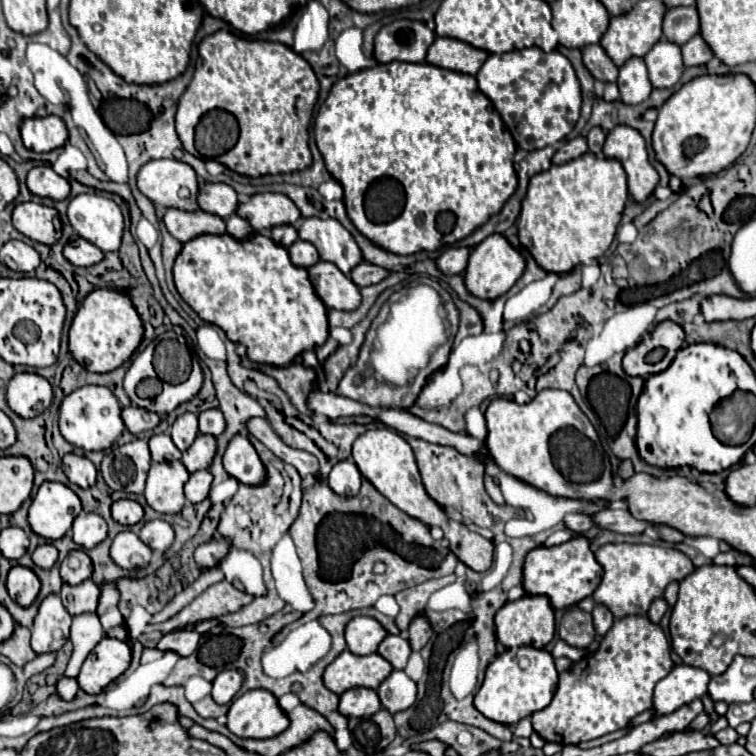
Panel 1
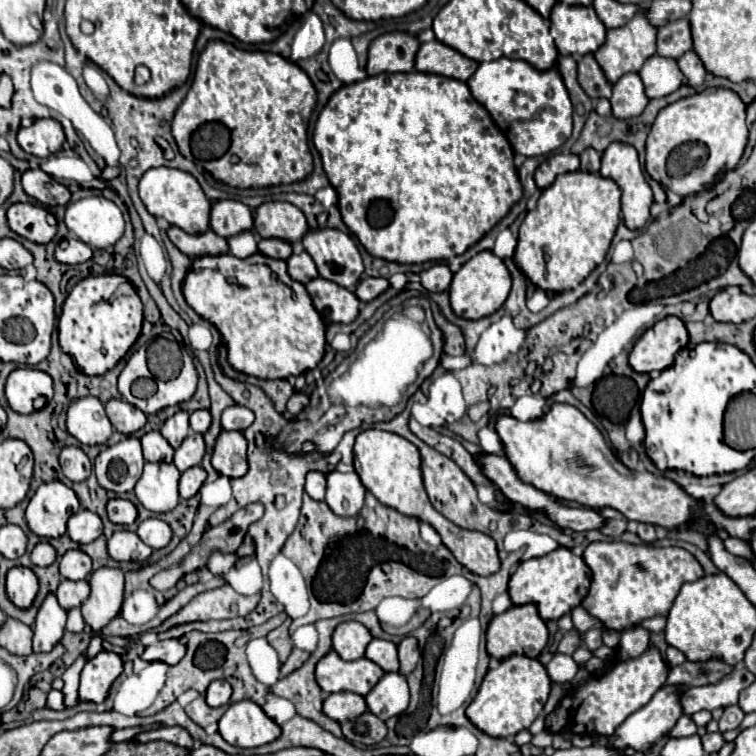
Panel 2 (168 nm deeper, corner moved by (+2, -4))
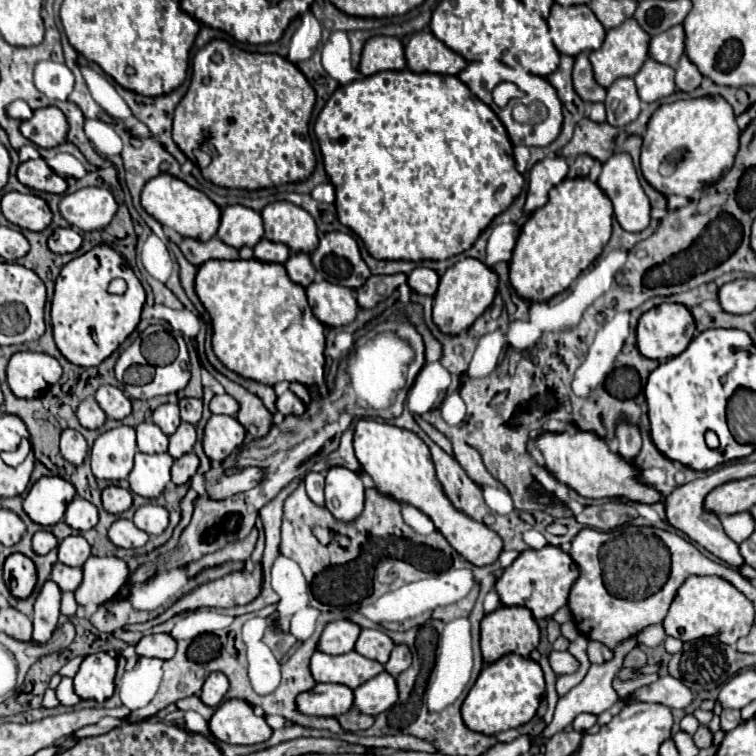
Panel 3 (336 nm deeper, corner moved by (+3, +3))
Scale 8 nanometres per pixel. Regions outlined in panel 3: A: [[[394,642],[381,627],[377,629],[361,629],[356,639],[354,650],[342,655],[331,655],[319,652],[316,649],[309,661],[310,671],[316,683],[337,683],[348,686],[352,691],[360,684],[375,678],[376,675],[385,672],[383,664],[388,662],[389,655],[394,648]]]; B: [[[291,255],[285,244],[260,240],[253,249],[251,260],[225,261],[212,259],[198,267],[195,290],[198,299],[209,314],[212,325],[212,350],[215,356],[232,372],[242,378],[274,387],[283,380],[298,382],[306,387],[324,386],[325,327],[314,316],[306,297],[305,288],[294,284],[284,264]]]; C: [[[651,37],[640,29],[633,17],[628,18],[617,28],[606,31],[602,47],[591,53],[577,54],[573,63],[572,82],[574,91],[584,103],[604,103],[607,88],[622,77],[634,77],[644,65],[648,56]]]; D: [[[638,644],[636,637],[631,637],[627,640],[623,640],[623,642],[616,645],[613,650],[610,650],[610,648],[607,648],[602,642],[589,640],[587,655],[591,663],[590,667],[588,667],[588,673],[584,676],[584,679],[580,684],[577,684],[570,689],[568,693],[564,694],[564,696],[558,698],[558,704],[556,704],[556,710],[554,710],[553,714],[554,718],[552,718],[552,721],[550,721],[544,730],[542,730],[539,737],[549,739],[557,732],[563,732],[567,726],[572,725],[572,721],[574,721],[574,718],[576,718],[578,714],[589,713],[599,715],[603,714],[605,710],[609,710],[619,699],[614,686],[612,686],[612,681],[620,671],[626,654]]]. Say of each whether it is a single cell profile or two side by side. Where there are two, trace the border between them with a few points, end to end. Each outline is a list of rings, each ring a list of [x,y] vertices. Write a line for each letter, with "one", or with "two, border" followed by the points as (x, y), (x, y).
A: two, border (354, 650), (368, 658), (382, 664)
B: two, border (253, 258), (259, 261), (283, 265)
C: two, border (589, 53), (588, 60), (591, 65), (593, 78), (606, 89)
D: two, border (613, 650), (611, 659), (601, 663), (591, 663)

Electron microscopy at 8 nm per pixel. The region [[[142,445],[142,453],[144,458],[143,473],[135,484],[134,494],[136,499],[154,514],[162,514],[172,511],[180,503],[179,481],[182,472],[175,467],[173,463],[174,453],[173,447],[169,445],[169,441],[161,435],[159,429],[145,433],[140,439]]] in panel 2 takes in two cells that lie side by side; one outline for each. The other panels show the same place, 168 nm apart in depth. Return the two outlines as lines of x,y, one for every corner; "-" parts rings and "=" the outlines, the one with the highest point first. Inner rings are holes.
159,429
145,433
140,439
142,453
145,462
151,463
173,463
173,447
169,441
161,435
=
145,462
143,473
135,484
136,499
154,514
172,511
180,503
179,481
182,472
174,463

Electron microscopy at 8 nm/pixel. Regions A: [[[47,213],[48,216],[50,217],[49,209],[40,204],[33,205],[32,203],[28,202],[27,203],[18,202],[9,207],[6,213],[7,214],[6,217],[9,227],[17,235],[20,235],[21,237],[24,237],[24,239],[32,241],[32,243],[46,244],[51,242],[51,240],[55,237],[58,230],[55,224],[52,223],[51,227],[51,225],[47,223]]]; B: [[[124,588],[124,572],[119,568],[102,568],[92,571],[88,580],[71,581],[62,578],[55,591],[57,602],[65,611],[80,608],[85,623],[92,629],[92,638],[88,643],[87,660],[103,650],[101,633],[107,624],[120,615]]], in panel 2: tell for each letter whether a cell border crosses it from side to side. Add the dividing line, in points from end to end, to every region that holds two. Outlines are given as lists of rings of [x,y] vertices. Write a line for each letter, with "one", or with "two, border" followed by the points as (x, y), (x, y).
A: one
B: two, border (88, 580), (90, 592), (80, 608)

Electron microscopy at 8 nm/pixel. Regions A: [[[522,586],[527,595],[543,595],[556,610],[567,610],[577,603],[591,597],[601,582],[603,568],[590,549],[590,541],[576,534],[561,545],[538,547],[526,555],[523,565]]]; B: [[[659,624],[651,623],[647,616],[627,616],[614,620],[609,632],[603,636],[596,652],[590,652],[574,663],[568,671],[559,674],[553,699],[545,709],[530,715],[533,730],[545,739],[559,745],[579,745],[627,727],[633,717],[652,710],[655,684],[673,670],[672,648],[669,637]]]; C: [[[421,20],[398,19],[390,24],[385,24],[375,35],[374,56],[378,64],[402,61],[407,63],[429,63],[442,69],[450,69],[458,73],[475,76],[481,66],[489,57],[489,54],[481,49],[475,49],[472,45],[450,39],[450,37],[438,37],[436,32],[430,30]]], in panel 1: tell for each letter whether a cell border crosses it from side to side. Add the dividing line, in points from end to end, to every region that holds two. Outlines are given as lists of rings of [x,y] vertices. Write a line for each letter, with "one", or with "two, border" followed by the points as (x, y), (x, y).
A: one
B: one
C: two, border (436, 36), (426, 49), (425, 61)

